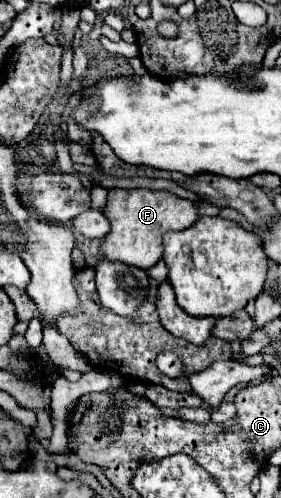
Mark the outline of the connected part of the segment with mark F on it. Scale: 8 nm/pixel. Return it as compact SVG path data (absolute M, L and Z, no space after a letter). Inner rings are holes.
M109 189L105 217L111 223L111 233L103 239L101 255L111 261L131 263L141 269L153 267L163 255L163 233L183 231L199 219L197 205L169 191L151 189Z

